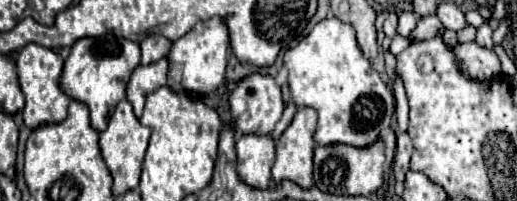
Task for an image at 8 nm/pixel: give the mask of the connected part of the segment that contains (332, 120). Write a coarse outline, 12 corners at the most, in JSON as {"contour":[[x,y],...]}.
{"contour":[[319,21],[285,51],[295,105],[319,145],[365,147],[393,91],[349,23]]}

